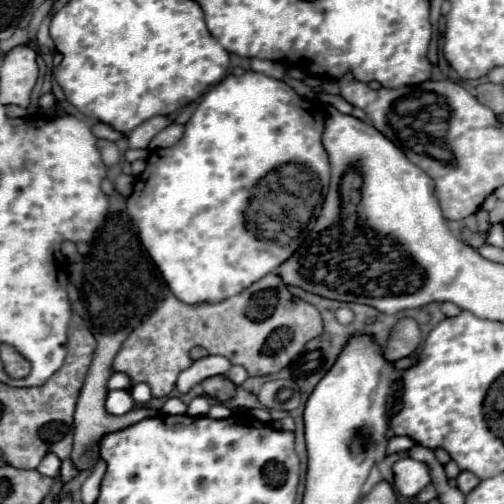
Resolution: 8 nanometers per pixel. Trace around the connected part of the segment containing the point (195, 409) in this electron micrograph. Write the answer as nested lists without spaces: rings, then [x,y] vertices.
[[[197,396],[197,398],[193,398],[193,402],[189,404],[187,414],[189,414],[189,416],[205,416],[205,414],[209,412],[209,408],[211,408],[209,400],[207,400],[205,396]]]

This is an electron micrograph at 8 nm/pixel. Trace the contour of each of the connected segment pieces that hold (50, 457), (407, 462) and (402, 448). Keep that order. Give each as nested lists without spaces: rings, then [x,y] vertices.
[[[47,454],[43,460],[41,460],[41,464],[37,466],[37,470],[39,472],[59,472],[59,466],[61,466],[61,460],[55,456],[55,454]]]
[[[409,456],[397,460],[393,472],[395,472],[395,488],[405,498],[415,498],[431,482],[429,466]]]
[[[393,436],[393,438],[389,438],[389,442],[387,442],[387,450],[385,450],[385,454],[389,456],[389,454],[407,452],[407,450],[411,450],[413,446],[415,446],[415,442],[413,442],[411,438],[407,438],[407,436]]]

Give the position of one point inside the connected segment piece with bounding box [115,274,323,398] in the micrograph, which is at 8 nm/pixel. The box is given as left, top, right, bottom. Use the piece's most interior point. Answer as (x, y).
(262, 329)

